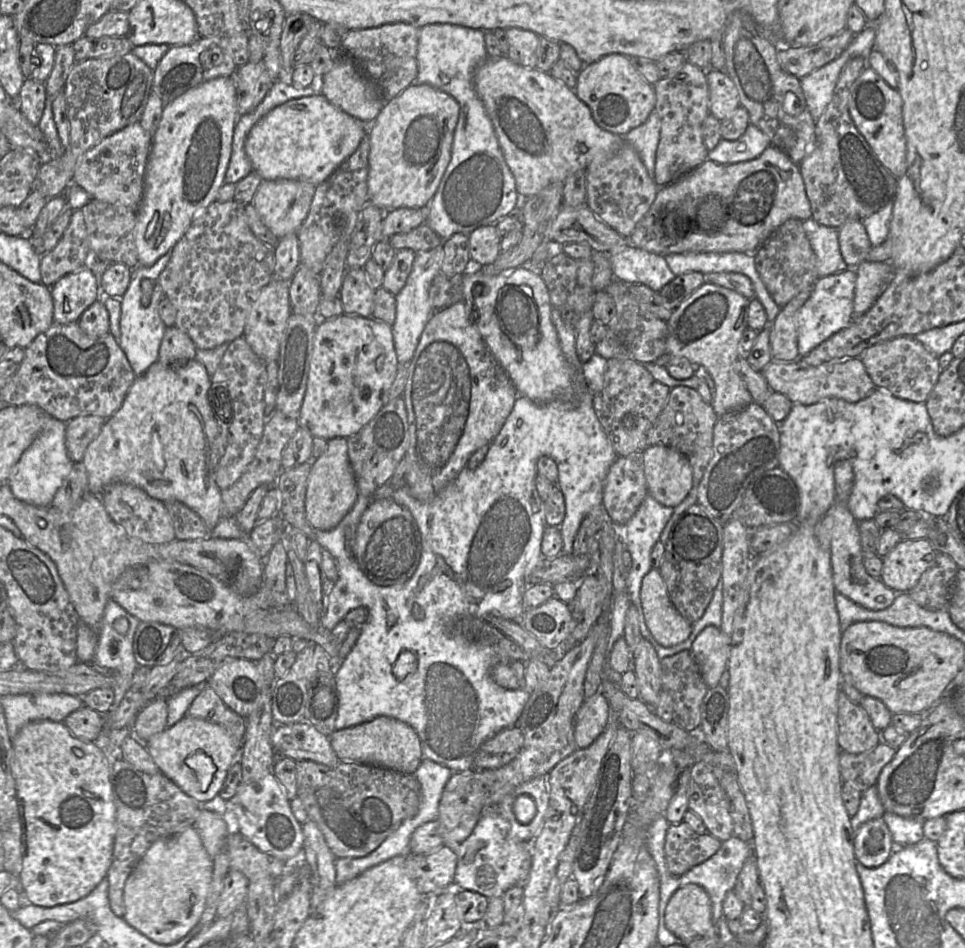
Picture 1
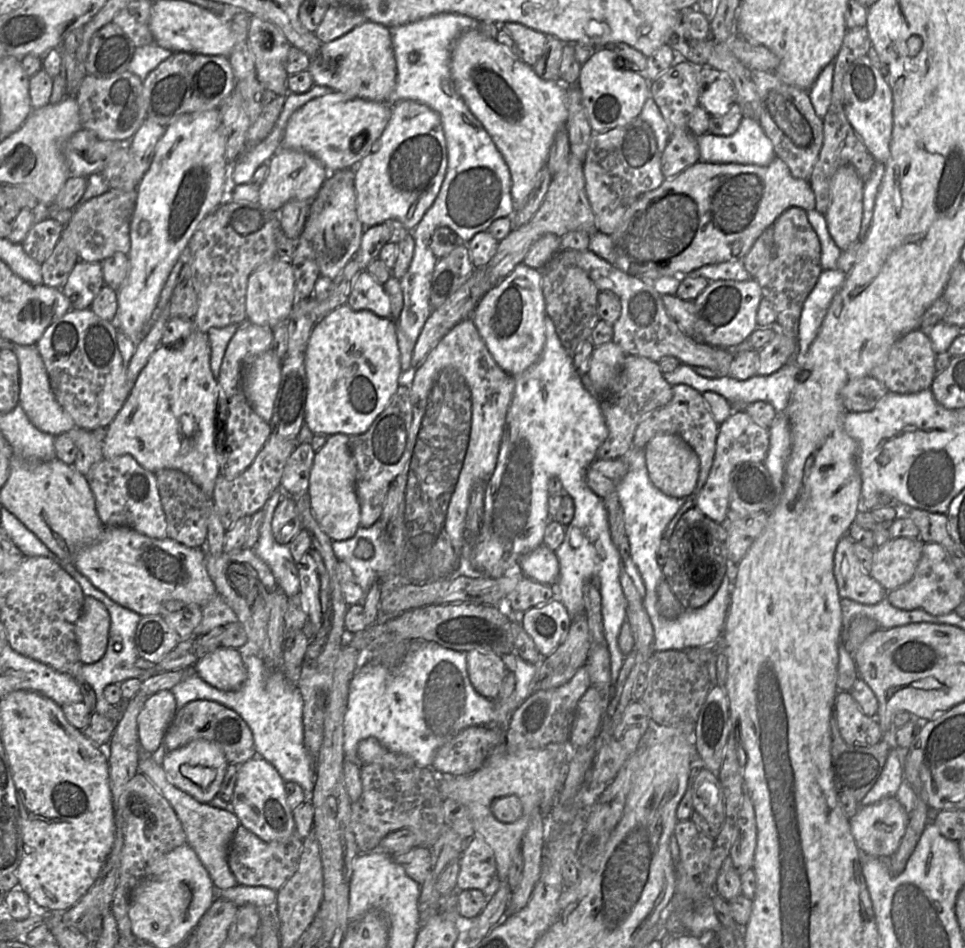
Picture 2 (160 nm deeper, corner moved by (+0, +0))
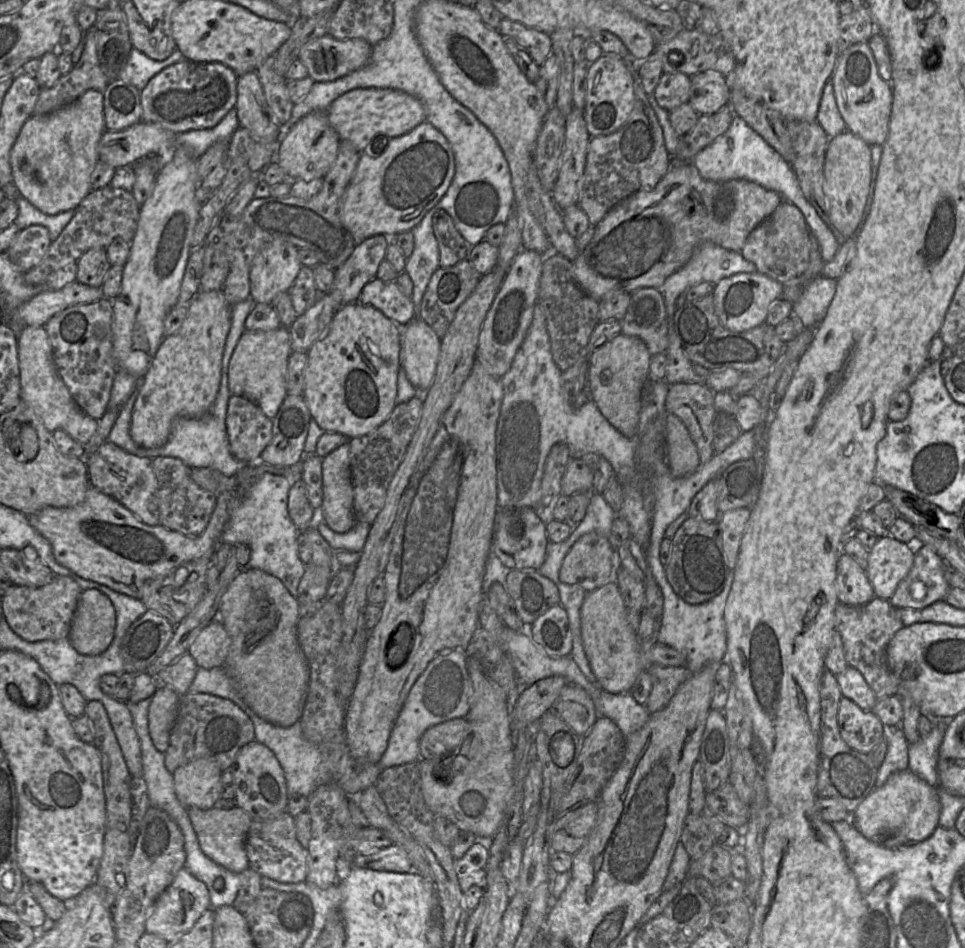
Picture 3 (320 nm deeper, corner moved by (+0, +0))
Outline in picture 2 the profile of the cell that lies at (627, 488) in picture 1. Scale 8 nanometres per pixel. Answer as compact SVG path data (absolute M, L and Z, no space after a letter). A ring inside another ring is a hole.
M623 458L595 460L586 470L588 487L600 498L605 498L616 490L628 471Z

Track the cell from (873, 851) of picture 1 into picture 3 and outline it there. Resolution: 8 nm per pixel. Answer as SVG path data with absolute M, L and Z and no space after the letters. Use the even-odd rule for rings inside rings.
M906 769L893 773L881 787L874 788L850 819L867 839L888 848L898 848L929 838L939 826L940 811L938 788Z

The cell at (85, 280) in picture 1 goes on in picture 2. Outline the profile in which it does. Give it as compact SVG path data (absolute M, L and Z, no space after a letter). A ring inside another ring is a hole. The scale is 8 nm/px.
M79 260L61 290L69 299L71 309L84 310L104 285L102 263Z

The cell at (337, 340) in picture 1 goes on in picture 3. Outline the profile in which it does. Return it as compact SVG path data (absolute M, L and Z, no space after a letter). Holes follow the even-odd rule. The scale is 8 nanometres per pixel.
M352 302L342 306L336 311L327 331L317 339L308 350L307 363L305 367L303 397L309 409L311 418L315 419L322 430L325 432L340 433L351 439L371 433L388 418L396 405L397 381L400 368L401 335L401 326L398 326L392 320L387 318L381 311L371 305Z

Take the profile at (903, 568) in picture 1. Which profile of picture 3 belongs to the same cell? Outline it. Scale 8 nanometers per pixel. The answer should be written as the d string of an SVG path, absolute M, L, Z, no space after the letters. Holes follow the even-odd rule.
M890 535L880 537L869 550L866 575L875 597L889 600L914 563L915 552Z

